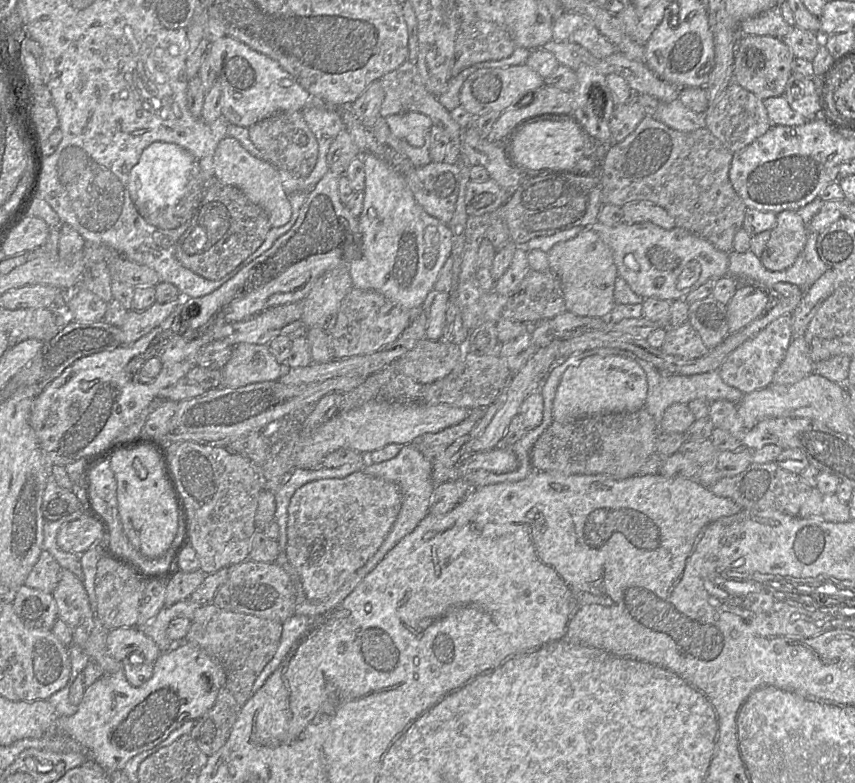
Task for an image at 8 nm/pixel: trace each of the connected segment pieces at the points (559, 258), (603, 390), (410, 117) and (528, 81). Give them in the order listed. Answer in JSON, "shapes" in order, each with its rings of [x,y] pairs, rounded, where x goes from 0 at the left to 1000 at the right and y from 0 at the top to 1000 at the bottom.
{"shapes":[[[[691,292],[649,312],[640,323],[642,341],[656,361],[662,397],[676,404],[712,404],[719,391],[718,365],[723,354],[715,318]]],[[[723,453],[689,455],[657,479],[647,512],[647,538],[663,540],[699,529],[744,526],[754,519],[757,499],[756,478],[743,461]]],[[[488,143],[456,147],[450,155],[461,175],[484,188],[495,185],[496,174],[506,160],[502,149]]],[[[616,83],[593,87],[560,88],[552,93],[542,106],[537,128],[542,137],[553,149],[560,149],[575,142],[589,143],[615,120],[636,110],[636,101]]]]}

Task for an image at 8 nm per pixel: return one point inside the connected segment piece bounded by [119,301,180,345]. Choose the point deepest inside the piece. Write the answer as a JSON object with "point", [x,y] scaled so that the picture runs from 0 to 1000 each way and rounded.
{"point":[159,414]}

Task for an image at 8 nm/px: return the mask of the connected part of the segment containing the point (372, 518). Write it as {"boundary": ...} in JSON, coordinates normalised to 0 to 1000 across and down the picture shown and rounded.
{"boundary":[[[423,602],[402,610],[363,614],[349,623],[337,646],[335,709],[351,736],[358,762],[363,766],[382,764],[423,724],[448,693],[464,663],[469,645],[469,627],[462,617]]]}

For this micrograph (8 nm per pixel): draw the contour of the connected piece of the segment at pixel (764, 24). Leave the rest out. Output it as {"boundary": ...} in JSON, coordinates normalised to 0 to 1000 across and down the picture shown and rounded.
{"boundary":[[[911,6],[863,31],[867,45],[903,46],[911,50],[919,46],[925,37],[916,24]]]}

